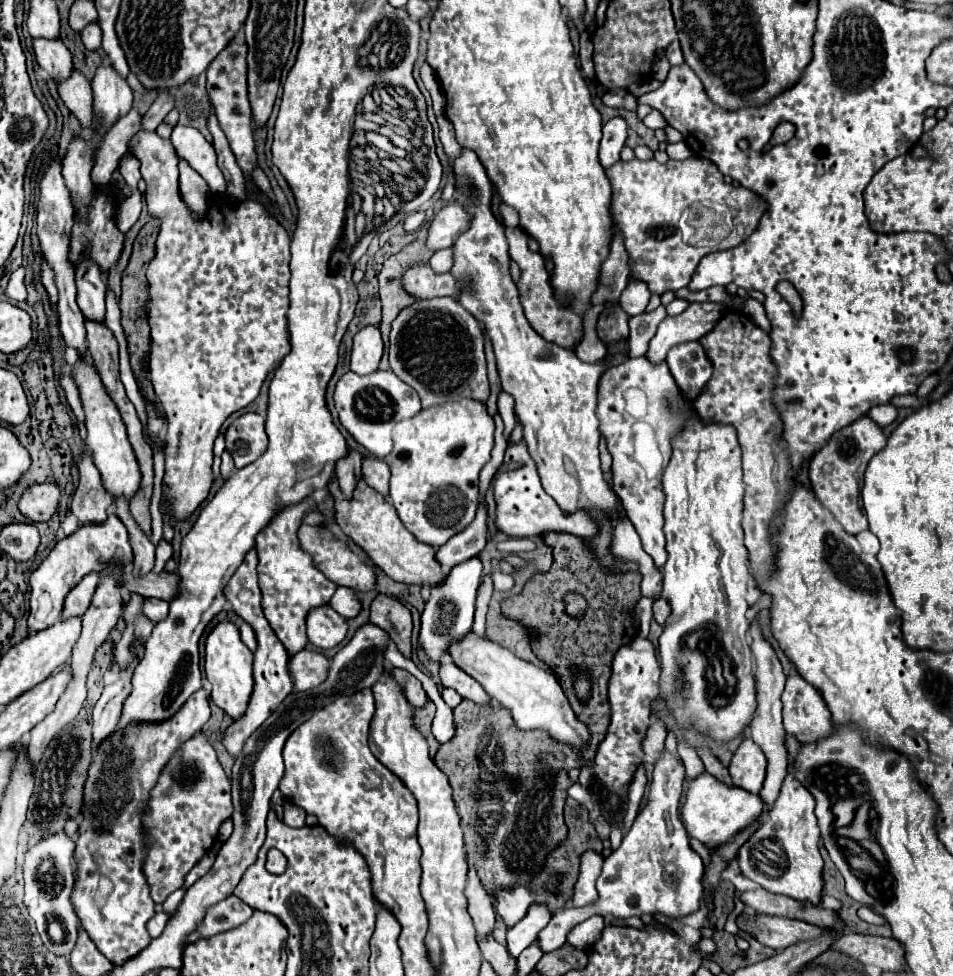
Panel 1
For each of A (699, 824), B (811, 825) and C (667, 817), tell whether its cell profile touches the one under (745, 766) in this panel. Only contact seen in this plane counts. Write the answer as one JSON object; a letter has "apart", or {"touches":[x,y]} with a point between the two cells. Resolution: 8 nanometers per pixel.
{"A":{"touches":[745,789]},"B":"apart","C":"apart"}

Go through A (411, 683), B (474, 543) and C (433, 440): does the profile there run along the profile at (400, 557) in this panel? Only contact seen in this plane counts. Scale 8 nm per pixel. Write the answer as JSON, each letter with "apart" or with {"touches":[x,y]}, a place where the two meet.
{"A":"apart","B":{"touches":[439,562]},"C":{"touches":[407,528]}}

